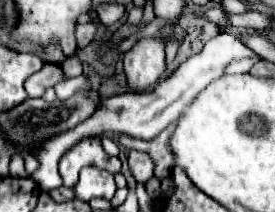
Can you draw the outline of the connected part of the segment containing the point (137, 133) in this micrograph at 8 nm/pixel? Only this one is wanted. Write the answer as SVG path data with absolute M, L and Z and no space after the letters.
M218 32L204 44L200 54L182 62L174 70L174 74L168 76L166 80L158 82L158 86L154 86L152 92L118 94L116 98L106 98L96 106L94 114L90 118L86 118L82 124L78 124L78 128L70 128L70 132L62 132L62 136L54 136L54 140L50 140L50 144L46 144L46 148L42 148L42 152L38 152L38 156L34 156L40 162L38 170L34 172L34 180L40 184L40 188L44 192L60 188L63 180L59 174L58 162L72 146L76 146L84 138L98 138L106 132L112 132L112 134L120 132L120 134L126 134L130 138L140 138L140 140L156 138L170 122L174 122L180 116L180 112L186 108L186 104L190 104L198 96L198 92L210 84L210 80L222 76L222 68L230 60L246 58L246 56L254 56L254 52L248 50L234 34Z

